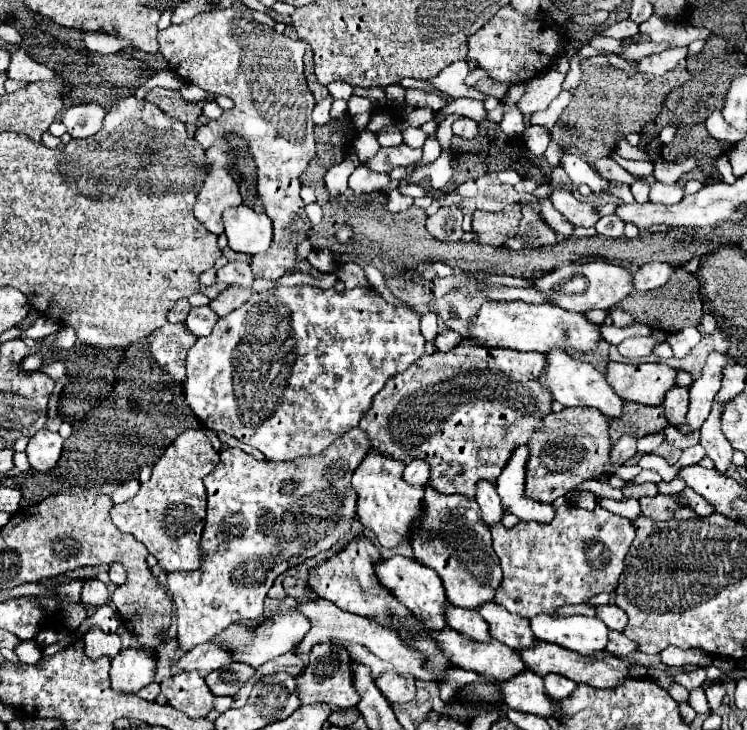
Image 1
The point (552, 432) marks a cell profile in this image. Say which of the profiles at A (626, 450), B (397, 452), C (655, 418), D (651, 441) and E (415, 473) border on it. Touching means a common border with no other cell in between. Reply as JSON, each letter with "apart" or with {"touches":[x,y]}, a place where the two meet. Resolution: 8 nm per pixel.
{"A":{"touches":[610,460]},"B":{"touches":[538,427]},"C":{"touches":[608,431]},"D":"apart","E":"apart"}

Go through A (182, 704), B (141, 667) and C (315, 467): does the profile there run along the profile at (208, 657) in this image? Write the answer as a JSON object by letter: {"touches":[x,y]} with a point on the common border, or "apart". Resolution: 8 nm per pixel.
{"A":{"touches":[195,671]},"B":"apart","C":{"touches":[200,643]}}

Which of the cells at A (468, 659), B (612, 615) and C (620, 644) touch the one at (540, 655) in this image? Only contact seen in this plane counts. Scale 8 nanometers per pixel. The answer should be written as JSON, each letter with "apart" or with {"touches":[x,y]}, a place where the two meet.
{"A":{"touches":[520,658]},"B":"apart","C":{"touches":[611,653]}}

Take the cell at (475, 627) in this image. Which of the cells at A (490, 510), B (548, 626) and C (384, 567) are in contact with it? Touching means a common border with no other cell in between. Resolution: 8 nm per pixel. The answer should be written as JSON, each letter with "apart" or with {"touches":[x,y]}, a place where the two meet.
{"A":"apart","B":"apart","C":{"touches":[444,613]}}

